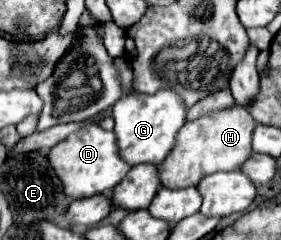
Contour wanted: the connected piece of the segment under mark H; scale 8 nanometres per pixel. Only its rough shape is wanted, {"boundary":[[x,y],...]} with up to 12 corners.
{"boundary":[[241,107],[185,123],[161,185],[195,187],[239,169],[255,119]]}

